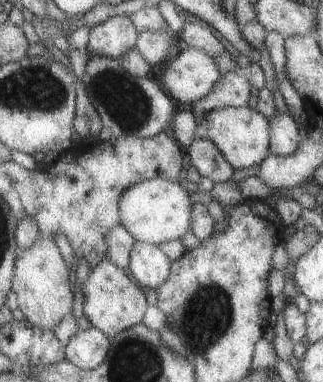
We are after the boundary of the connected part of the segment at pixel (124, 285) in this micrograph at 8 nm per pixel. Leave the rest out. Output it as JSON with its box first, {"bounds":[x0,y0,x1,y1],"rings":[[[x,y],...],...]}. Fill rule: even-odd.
{"bounds":[81,258,149,339],"rings":[[[105,258],[98,265],[92,267],[89,278],[81,287],[83,293],[83,314],[93,327],[108,334],[112,339],[119,332],[123,332],[144,319],[149,310],[146,288],[142,287],[132,276],[120,266]]]}

